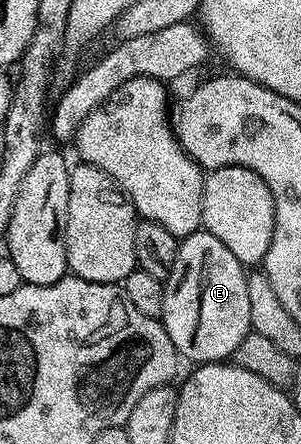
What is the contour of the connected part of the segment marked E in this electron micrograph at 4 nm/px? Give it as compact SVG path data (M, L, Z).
M200 228L180 241L177 260L173 260L171 275L166 278L163 288L165 304L161 319L169 340L173 340L176 354L186 361L188 358L191 364L222 362L234 355L241 340L252 333L247 275L248 271L237 260L237 256L233 256L233 252L229 252L229 248L225 248L225 244L221 244L221 240L217 240L217 236L213 236L208 230Z

